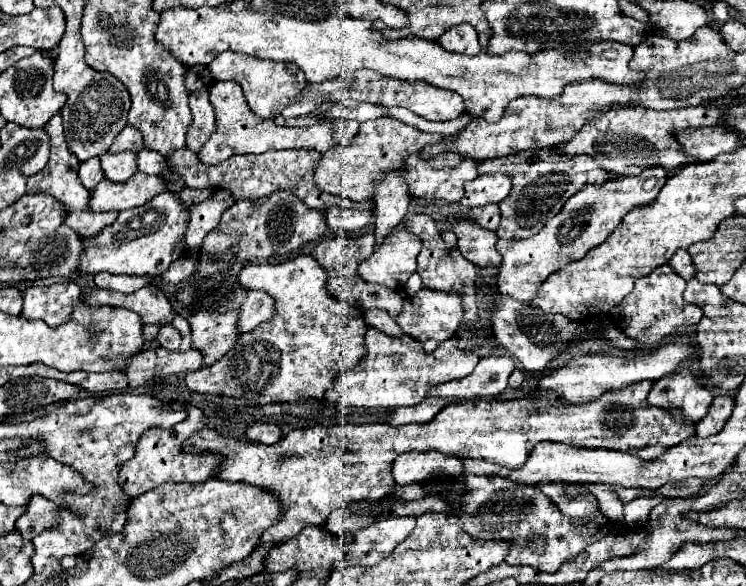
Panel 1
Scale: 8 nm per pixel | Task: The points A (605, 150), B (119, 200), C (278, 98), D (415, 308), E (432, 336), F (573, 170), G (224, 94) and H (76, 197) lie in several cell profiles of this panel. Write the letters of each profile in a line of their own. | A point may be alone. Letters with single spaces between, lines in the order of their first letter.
A
B
C
D E
F
G
H

